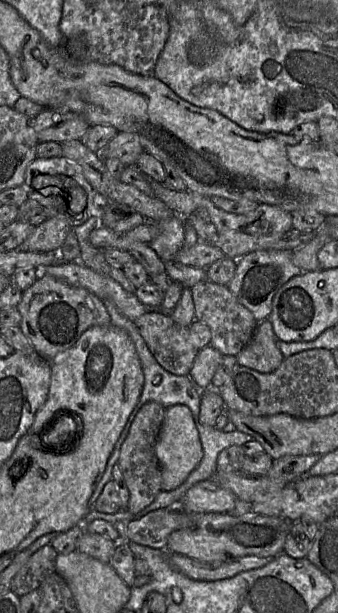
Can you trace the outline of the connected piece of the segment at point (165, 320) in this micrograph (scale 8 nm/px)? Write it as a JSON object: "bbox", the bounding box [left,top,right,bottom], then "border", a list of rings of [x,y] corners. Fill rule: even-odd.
{"bbox":[134,310,199,375],"border":[[[151,310],[141,315],[134,321],[139,333],[145,340],[150,352],[156,361],[168,372],[175,375],[189,375],[194,360],[199,350],[190,341],[189,327],[181,326],[174,322],[170,315],[164,315],[160,310]]]}

